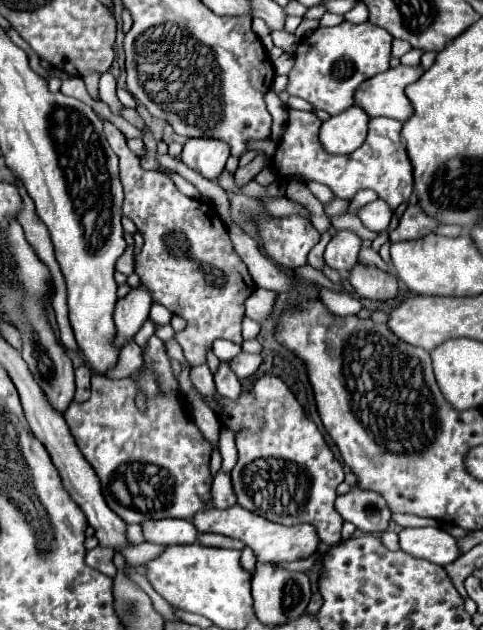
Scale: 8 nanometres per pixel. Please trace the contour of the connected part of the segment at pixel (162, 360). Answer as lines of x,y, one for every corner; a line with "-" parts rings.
156,335
150,337
148,347
144,349
144,359
146,359
146,365
142,367
142,371
152,369
158,375
160,387
164,391
176,391
178,389
178,381
174,379
172,369
170,369
170,357
164,351
164,343

